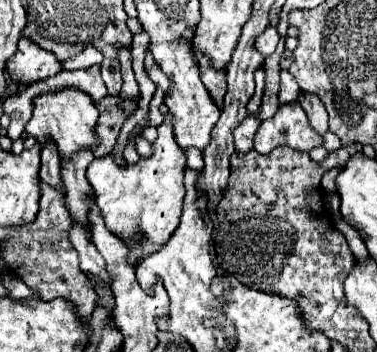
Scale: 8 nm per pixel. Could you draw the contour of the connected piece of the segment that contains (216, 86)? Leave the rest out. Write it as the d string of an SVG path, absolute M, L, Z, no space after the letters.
M198 58L198 66L200 66L200 72L202 72L204 86L208 88L216 106L222 108L222 98L224 98L224 92L226 92L226 76L214 74L214 70L210 70L210 66L206 66L206 58Z

